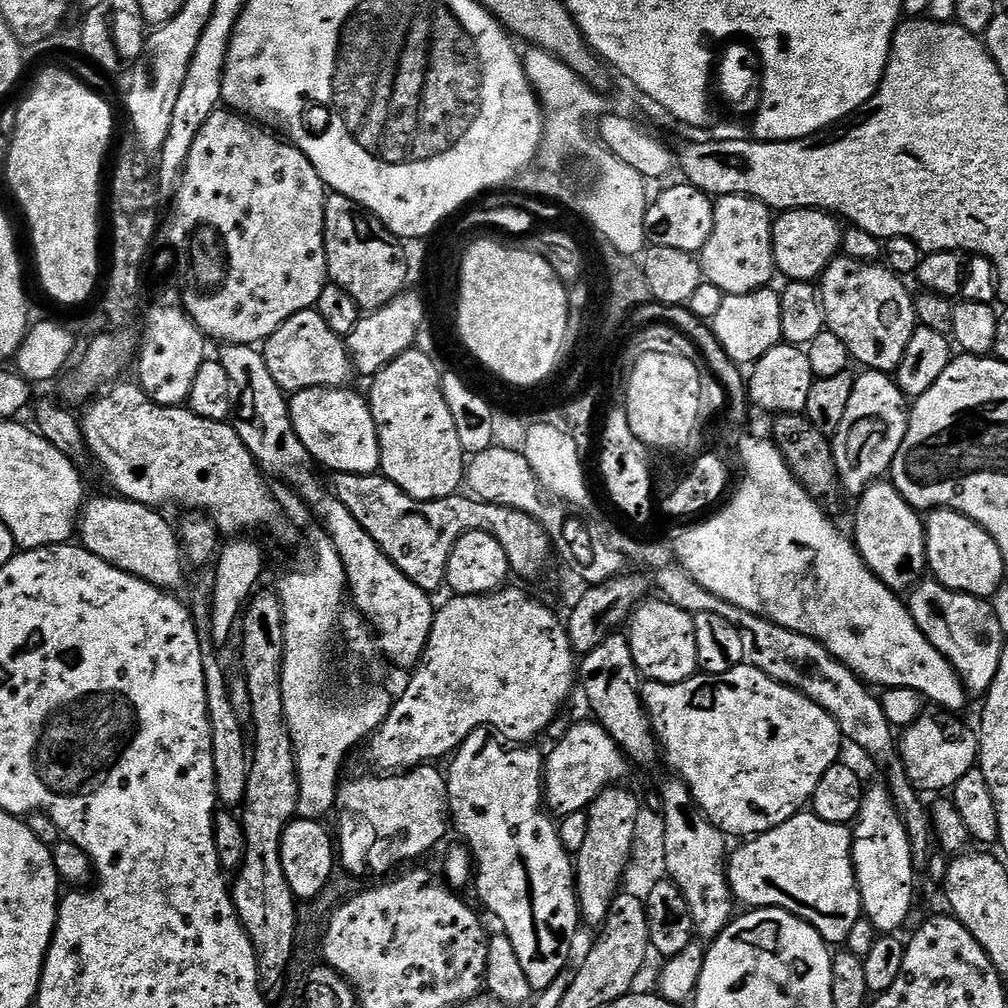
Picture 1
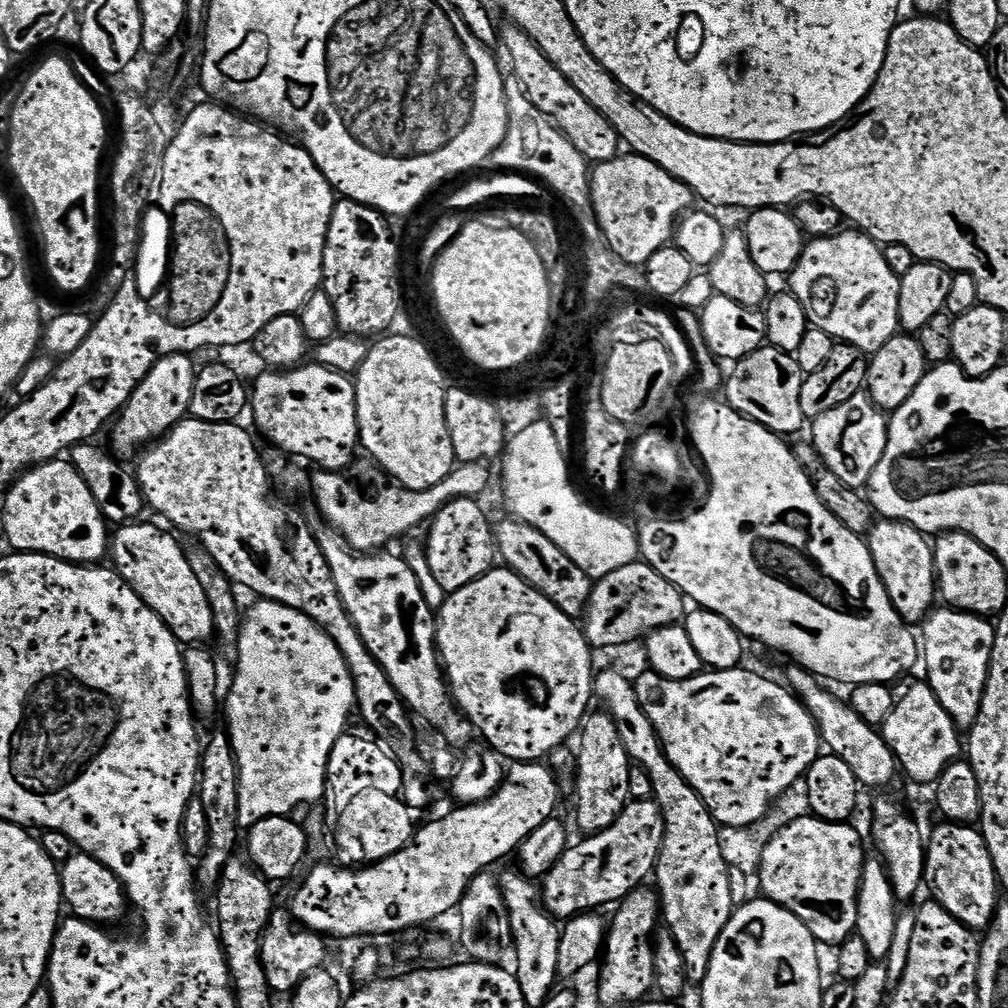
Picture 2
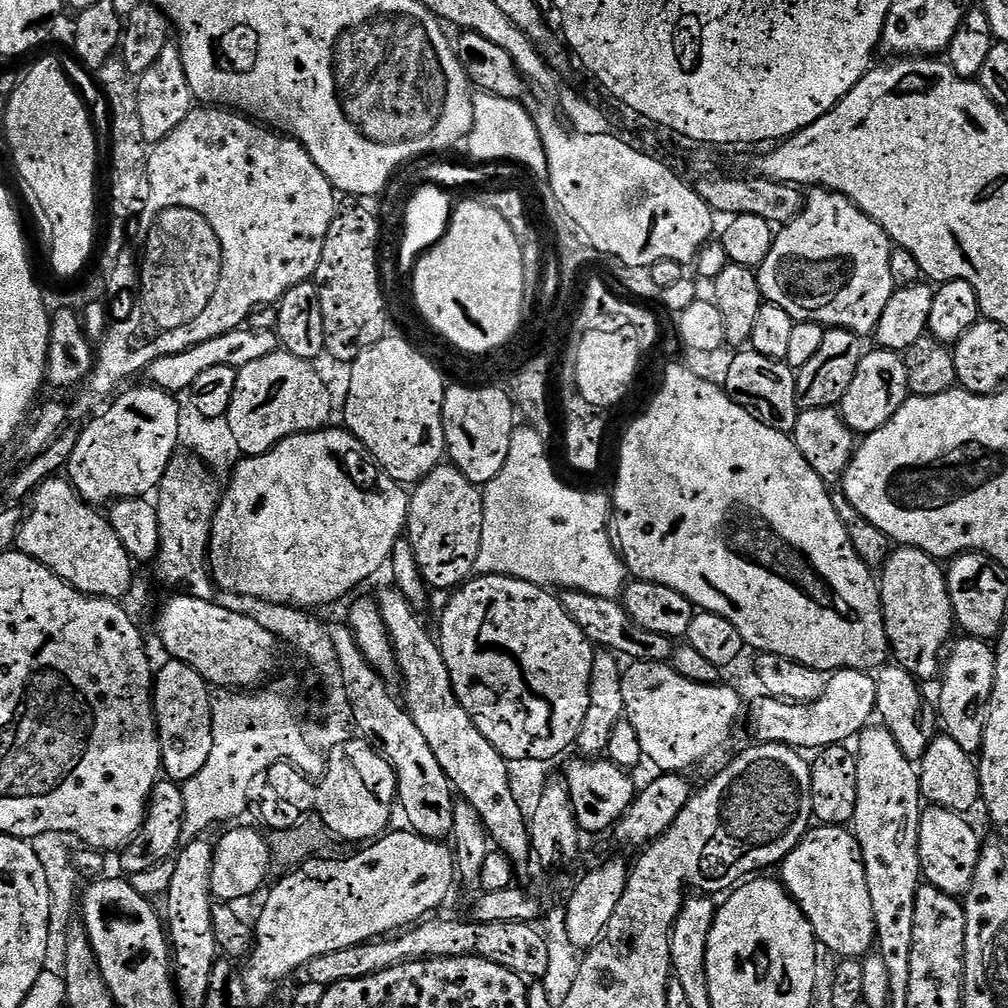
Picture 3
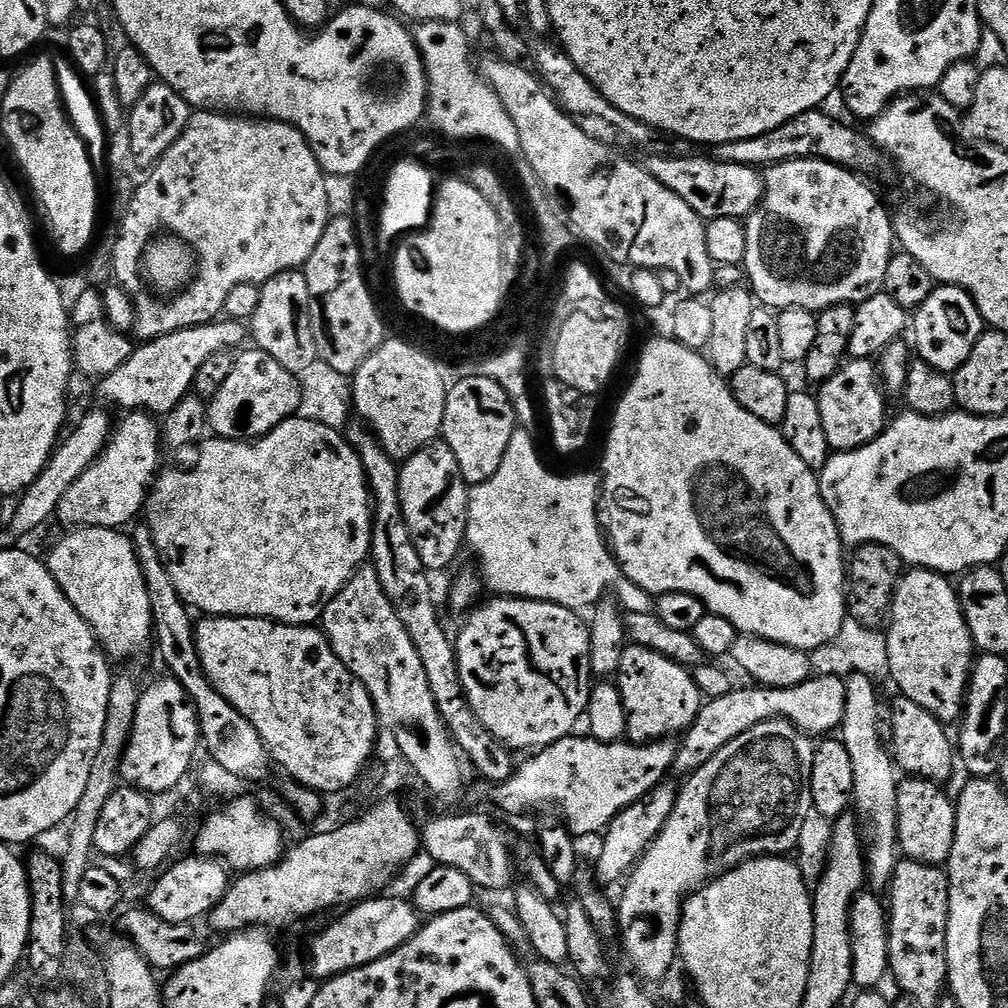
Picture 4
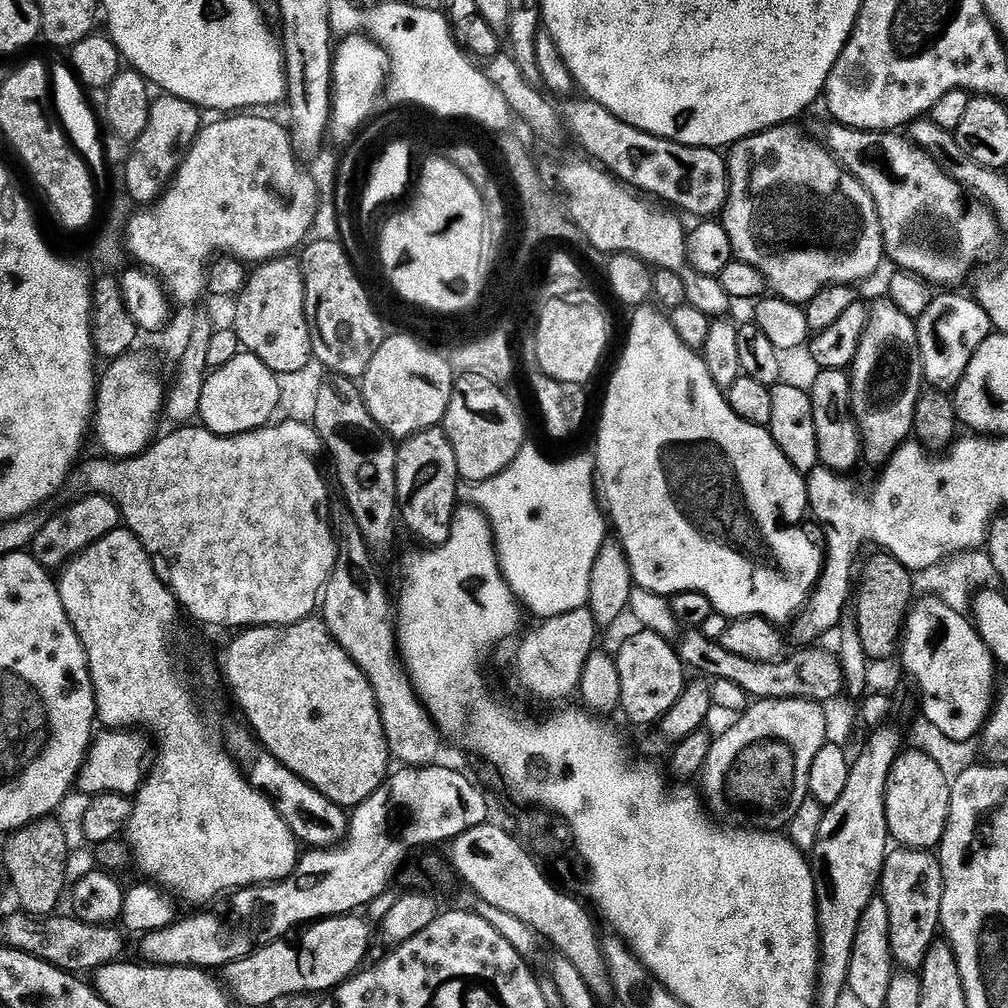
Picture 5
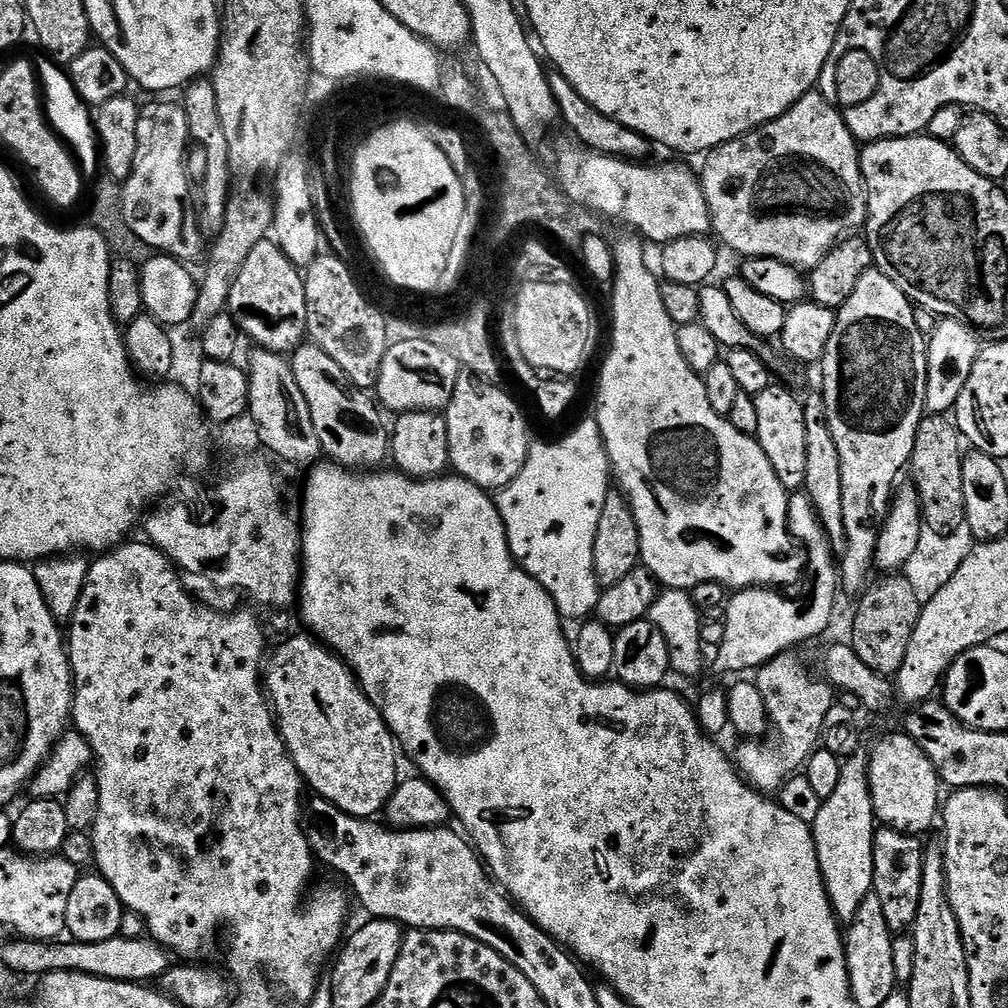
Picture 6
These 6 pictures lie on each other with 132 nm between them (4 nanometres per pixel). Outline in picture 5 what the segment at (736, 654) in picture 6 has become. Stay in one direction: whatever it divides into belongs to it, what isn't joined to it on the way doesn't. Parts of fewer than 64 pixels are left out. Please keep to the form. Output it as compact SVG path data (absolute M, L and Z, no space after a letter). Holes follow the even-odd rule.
M817 466L813 472L807 473L806 479L810 516L824 527L822 544L826 549L826 555L820 581L816 583L816 588L808 597L807 604L800 609L791 625L792 636L800 646L815 645L831 628L832 631L839 629L840 619L849 607L850 593L854 588L852 563L860 552L860 536L856 533L856 520L852 517L852 511L856 508L856 492L844 481L847 479L841 473L832 472L823 466Z

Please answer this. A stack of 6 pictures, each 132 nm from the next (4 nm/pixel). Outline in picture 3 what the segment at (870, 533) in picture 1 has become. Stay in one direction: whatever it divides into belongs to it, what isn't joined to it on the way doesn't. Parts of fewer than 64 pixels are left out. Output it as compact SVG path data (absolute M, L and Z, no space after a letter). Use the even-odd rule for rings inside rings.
M900 546L884 564L882 575L880 603L884 606L891 655L911 676L924 682L935 681L941 675L942 657L953 639L952 628L957 627L945 569L922 550Z

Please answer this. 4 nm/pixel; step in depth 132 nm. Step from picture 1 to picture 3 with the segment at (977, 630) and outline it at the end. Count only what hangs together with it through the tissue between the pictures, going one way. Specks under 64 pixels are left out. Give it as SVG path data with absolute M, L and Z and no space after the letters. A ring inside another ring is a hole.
M975 638L963 639L960 641L957 639L951 645L942 664L938 716L942 721L943 731L958 742L964 751L976 754L979 753L981 745L984 744L984 735L988 725L990 698L996 677L996 654L989 641Z

